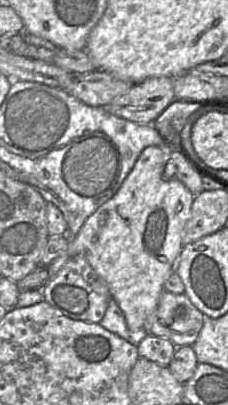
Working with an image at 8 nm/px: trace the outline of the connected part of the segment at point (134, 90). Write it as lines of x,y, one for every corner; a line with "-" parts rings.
151,77
146,79
144,82
140,84
133,85
129,91
126,93
118,96
114,100
112,100
106,106
95,106
95,107
102,107
108,113
113,114
117,117
122,119
139,123
139,124
152,124
154,120
173,102
175,101
175,94
174,94
174,80
175,78
168,78
168,77

